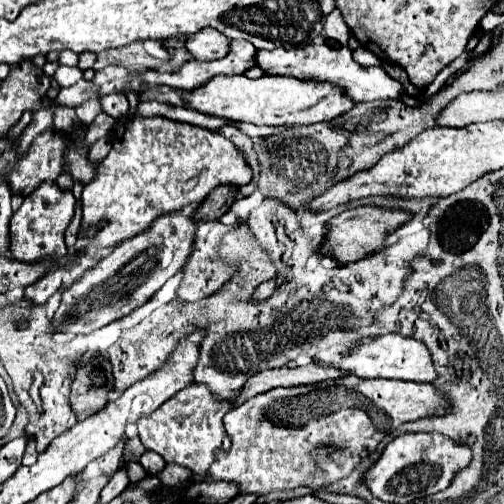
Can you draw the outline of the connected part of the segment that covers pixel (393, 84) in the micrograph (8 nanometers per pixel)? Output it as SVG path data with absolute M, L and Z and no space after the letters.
M306 45L306 47L296 47L296 49L260 49L256 53L256 65L264 73L284 73L284 75L294 75L300 79L314 79L314 81L326 81L332 85L340 85L344 93L354 99L354 101L372 101L380 97L390 97L398 99L402 85L388 77L388 73L382 67L362 67L352 59L352 51L344 45L338 49L330 49L328 45Z

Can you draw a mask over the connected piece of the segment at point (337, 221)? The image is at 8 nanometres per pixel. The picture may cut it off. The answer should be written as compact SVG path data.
M368 205L346 209L344 213L340 213L338 217L326 223L326 229L328 229L324 237L324 245L328 247L326 255L336 259L340 265L356 263L364 259L366 255L374 253L374 249L378 249L384 243L384 237L392 233L396 227L400 227L404 221L408 221L408 217L410 215L406 211L388 211L388 209L378 209L378 207L368 207Z

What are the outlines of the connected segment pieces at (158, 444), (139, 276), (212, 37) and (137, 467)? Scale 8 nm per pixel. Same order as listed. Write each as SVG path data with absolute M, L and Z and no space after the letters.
M188 385L162 403L152 415L140 417L138 437L144 447L160 453L168 463L178 463L188 467L194 475L204 475L208 465L214 461L214 451L218 447L228 449L230 441L222 427L222 417L232 409L232 403L226 399L216 399L206 385Z
M184 213L160 217L148 233L120 243L108 257L100 259L78 281L62 291L60 307L52 317L52 329L62 333L92 333L144 305L186 261L192 251L192 233L196 223Z
M208 27L208 29L200 29L198 33L190 35L186 39L186 51L198 59L198 61L212 61L216 57L224 57L224 53L228 53L228 37L224 37L220 31Z
M138 461L126 463L126 465L124 465L124 469L126 469L128 477L130 477L130 483L136 483L136 481L140 481L142 477L146 477L146 475L148 475L148 473L142 469L142 465L140 465Z

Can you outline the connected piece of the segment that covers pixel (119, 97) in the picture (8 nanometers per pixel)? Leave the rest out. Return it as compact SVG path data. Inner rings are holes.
M124 93L106 95L100 99L100 103L102 103L102 109L115 120L125 119L128 114L129 104Z

